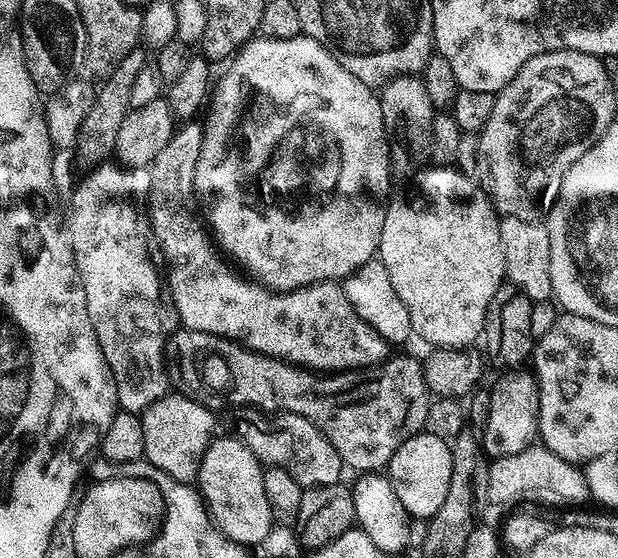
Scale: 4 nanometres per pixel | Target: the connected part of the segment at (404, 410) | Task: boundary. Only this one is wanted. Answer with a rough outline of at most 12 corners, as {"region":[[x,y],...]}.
{"region":[[187,329],[179,394],[306,417],[345,468],[383,472],[425,430],[419,358],[313,373]]}

